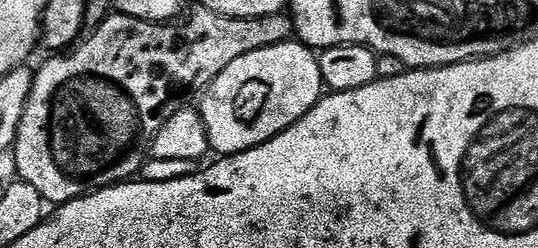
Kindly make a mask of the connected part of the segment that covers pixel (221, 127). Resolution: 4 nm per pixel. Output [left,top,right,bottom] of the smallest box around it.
[198,39,325,157]

